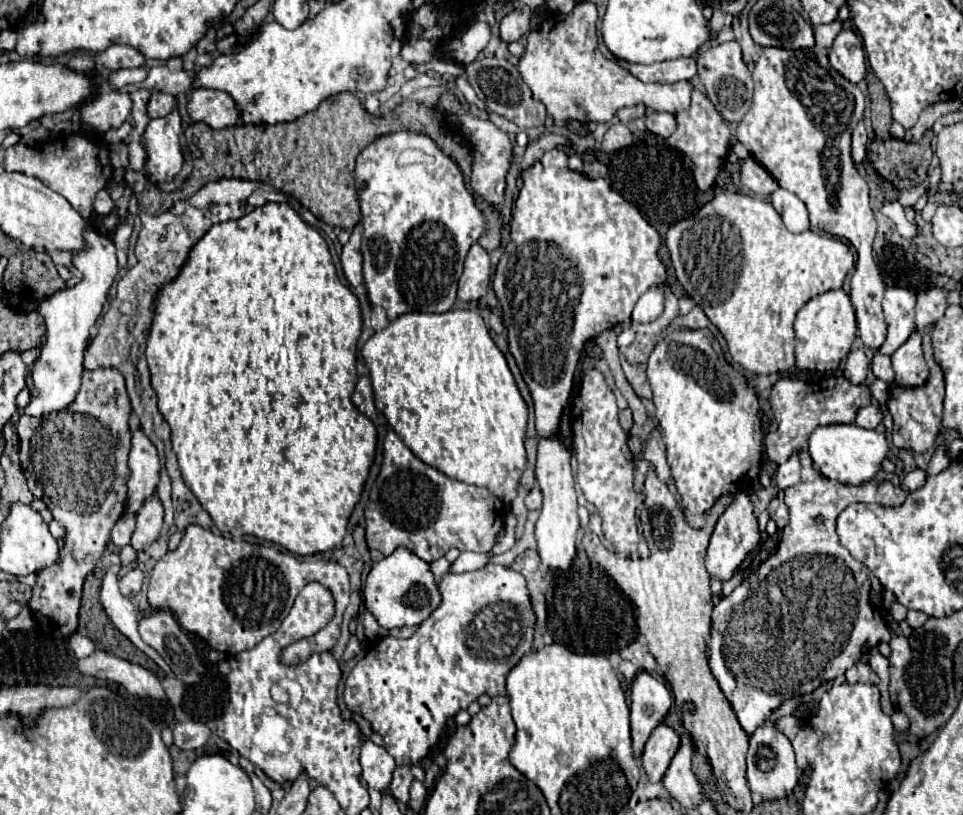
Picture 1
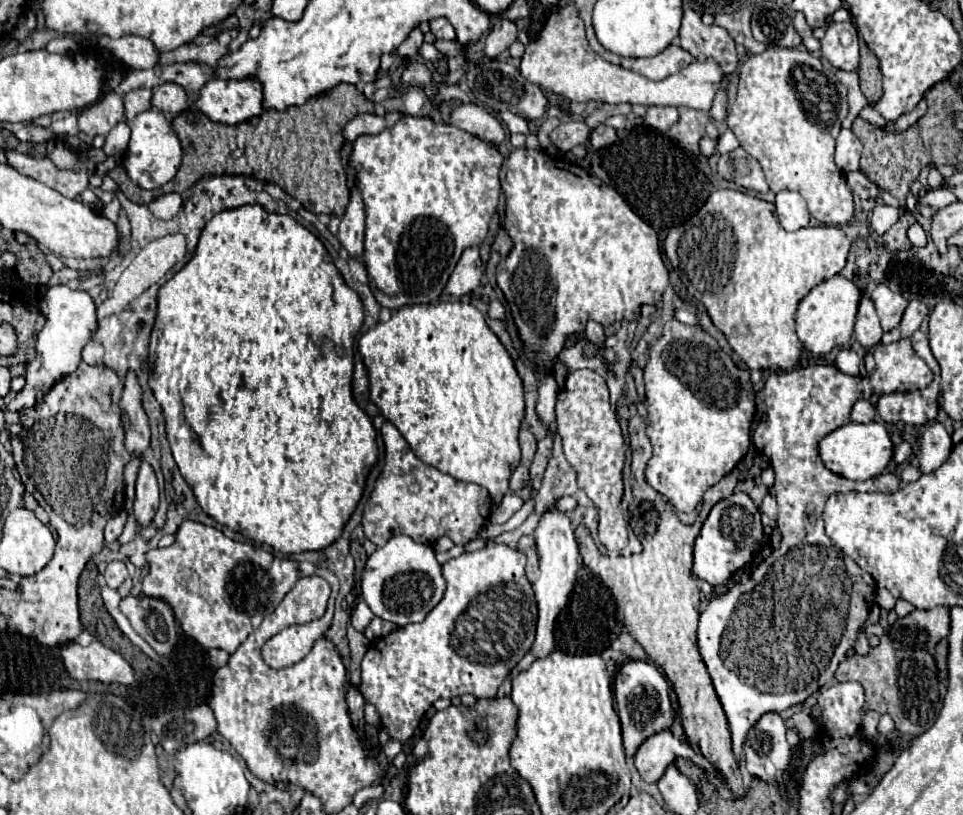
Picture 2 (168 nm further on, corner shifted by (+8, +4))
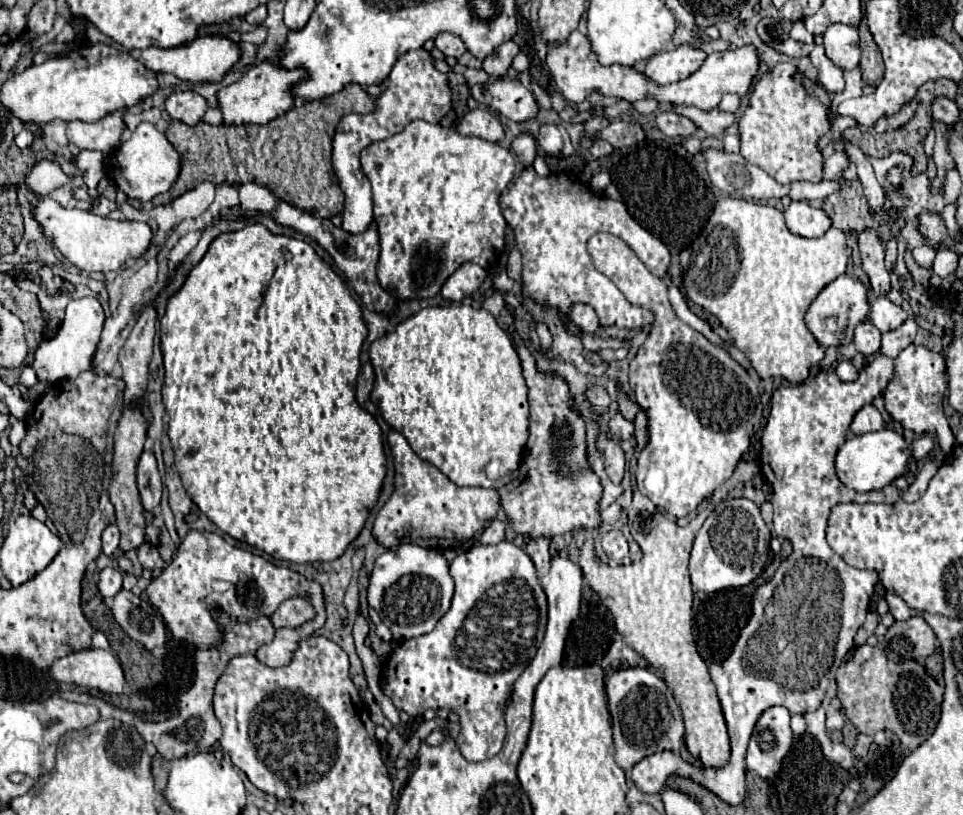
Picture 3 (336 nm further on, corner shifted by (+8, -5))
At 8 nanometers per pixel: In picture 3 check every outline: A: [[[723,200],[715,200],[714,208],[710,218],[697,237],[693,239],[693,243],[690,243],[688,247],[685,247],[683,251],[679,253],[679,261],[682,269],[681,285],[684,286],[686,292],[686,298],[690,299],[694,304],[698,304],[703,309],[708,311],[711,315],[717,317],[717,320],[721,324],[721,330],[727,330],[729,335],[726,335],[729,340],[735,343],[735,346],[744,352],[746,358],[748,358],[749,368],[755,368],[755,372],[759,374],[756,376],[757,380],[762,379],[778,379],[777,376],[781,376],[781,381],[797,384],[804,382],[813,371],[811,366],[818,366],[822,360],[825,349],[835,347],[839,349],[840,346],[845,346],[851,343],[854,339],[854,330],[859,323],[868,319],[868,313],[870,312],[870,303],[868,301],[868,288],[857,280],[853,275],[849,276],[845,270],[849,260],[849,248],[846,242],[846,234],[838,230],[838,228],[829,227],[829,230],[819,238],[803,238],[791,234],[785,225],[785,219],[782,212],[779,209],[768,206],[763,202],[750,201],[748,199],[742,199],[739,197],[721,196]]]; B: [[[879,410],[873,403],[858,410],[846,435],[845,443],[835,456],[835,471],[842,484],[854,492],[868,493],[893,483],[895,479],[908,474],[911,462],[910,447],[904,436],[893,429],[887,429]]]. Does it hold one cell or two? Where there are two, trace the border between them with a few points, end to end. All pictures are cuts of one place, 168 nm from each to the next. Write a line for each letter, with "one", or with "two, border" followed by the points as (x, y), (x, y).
A: two, border (844, 273), (835, 277), (810, 302), (803, 315), (808, 331), (824, 349)
B: two, border (884, 427), (860, 434), (849, 432)

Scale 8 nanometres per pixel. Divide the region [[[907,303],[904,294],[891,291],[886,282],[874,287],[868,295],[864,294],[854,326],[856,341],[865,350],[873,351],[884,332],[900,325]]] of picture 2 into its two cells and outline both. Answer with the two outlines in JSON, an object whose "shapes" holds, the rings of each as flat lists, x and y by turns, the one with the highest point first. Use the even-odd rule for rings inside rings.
{"shapes":[[[884,282,869,291,868,295,872,299,884,332,892,331,897,325,900,325,908,303,908,299,905,298,904,294,891,291]],[[869,295,862,296,860,305,858,306,856,322,854,326,854,336,856,341,865,348,865,350,873,351,874,347,881,342,883,329,880,325,879,316,872,303]]]}

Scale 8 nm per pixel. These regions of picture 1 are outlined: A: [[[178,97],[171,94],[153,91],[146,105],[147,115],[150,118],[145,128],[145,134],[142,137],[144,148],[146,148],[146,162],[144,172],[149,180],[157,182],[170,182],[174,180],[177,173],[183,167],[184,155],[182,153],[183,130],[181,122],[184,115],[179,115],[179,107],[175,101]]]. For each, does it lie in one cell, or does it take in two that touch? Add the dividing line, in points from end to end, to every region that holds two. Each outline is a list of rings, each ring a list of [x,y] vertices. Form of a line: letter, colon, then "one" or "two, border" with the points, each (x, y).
A: two, border (177, 107), (174, 107), (164, 116), (158, 116), (150, 120)

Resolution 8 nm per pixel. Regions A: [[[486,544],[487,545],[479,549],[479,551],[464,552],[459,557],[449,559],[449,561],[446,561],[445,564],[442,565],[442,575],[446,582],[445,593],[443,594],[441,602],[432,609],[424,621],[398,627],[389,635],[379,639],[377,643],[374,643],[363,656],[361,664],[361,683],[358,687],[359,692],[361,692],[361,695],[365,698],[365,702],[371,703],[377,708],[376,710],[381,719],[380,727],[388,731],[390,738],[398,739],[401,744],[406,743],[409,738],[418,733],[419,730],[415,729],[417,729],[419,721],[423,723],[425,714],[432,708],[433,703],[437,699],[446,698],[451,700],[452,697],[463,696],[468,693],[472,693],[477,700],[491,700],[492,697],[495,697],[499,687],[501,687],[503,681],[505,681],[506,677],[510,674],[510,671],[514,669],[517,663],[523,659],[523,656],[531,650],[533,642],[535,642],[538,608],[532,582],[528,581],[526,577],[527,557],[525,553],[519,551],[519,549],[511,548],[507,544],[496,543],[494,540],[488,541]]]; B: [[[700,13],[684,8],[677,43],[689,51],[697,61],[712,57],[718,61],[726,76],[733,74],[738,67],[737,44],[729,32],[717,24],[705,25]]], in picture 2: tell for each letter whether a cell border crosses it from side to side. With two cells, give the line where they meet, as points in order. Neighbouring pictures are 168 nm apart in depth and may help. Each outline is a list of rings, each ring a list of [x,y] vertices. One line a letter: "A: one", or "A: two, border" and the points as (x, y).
A: one
B: one

